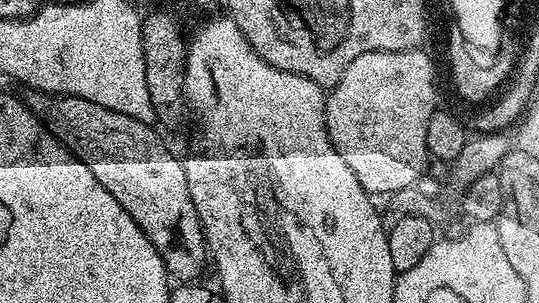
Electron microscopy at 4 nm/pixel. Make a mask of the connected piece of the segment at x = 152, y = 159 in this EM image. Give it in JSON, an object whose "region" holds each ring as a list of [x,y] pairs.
{"region":[[[35,90],[27,94],[26,103],[31,112],[114,194],[118,206],[150,238],[169,277],[176,282],[199,281],[204,260],[206,264],[204,228],[198,210],[194,210],[194,198],[190,198],[184,161],[164,145],[163,138],[155,132],[157,129],[138,118],[130,118],[130,114],[118,114],[86,98]]]}

